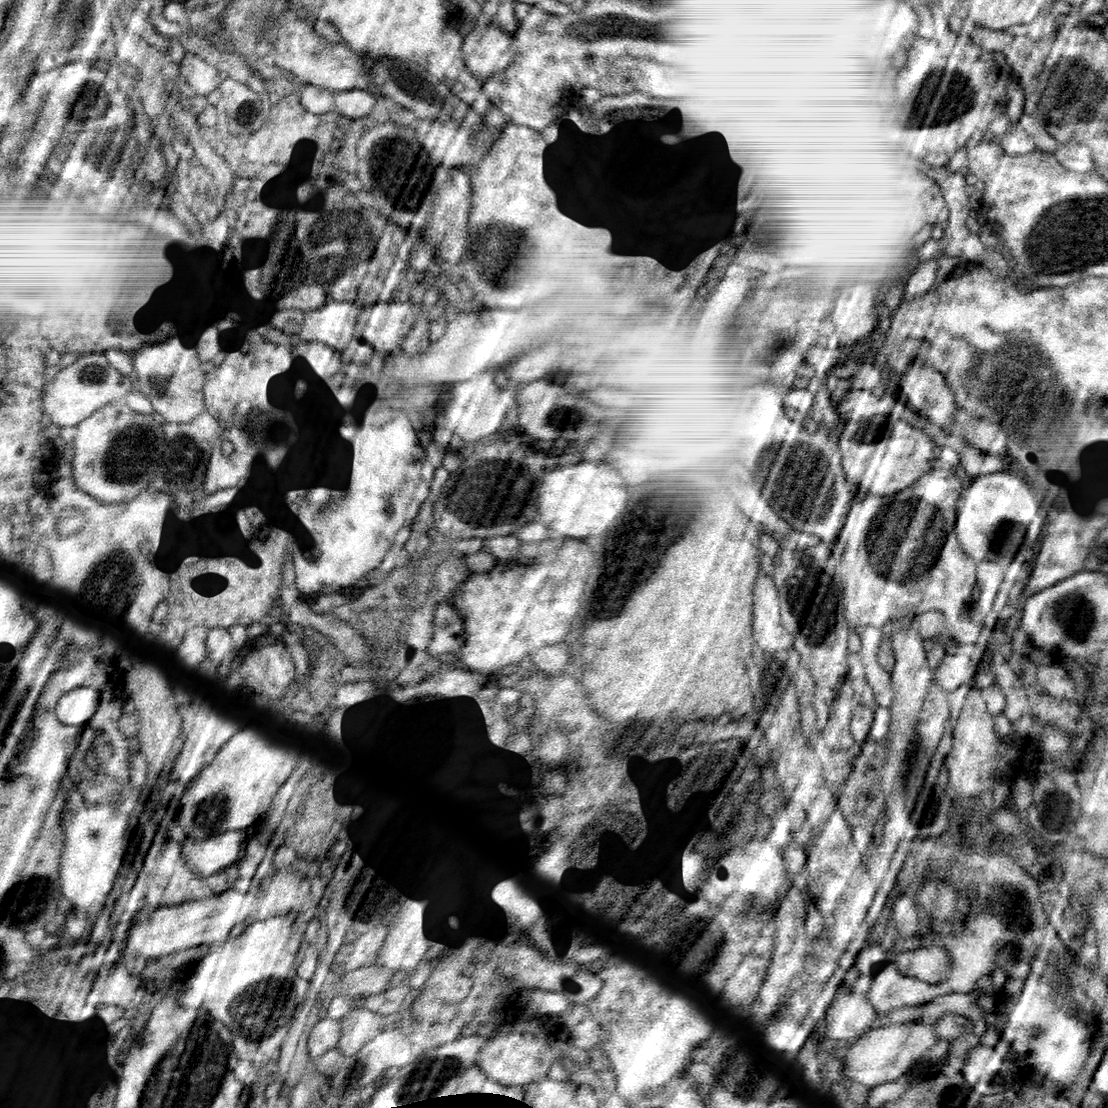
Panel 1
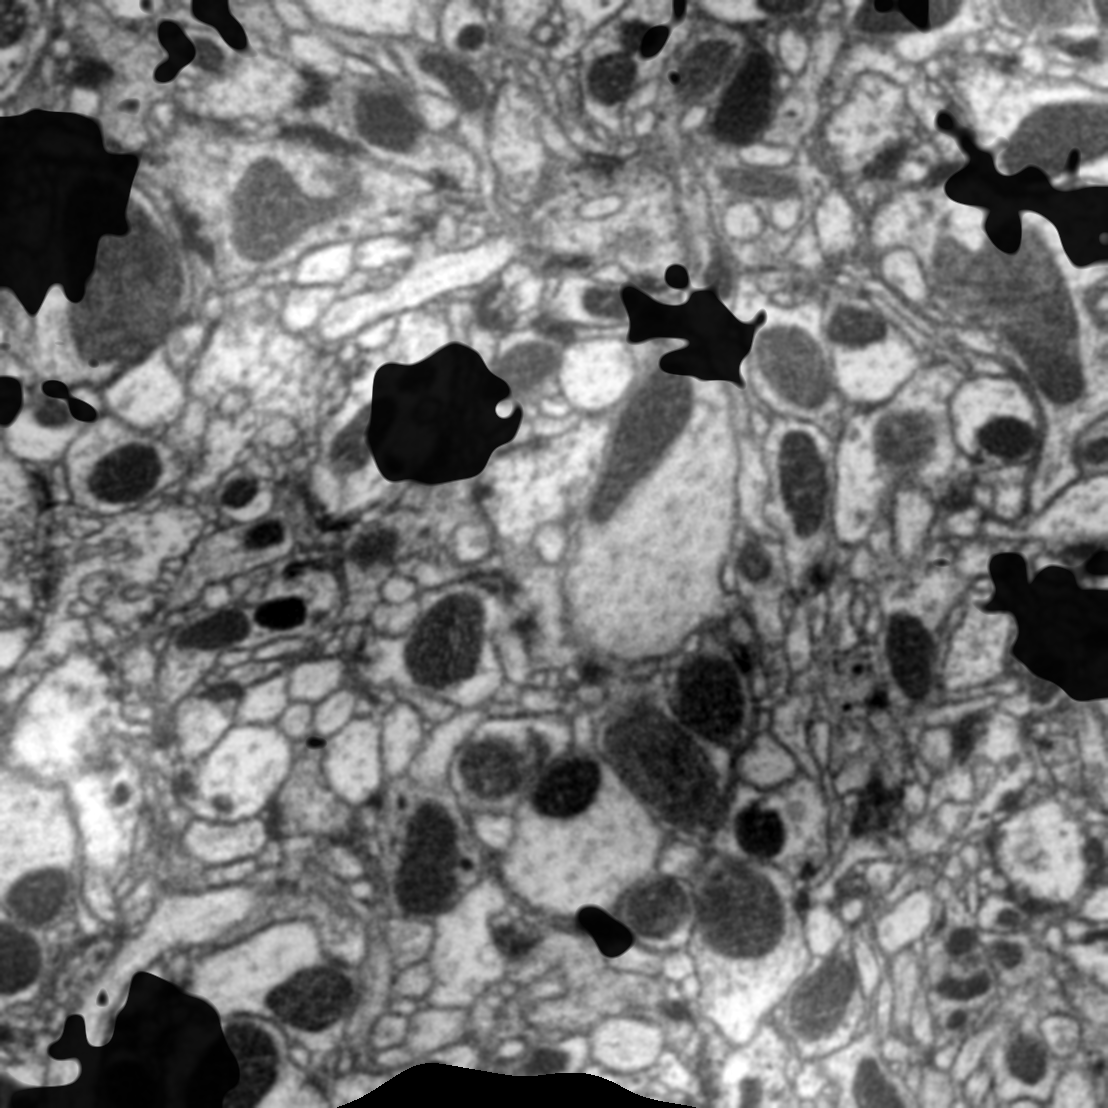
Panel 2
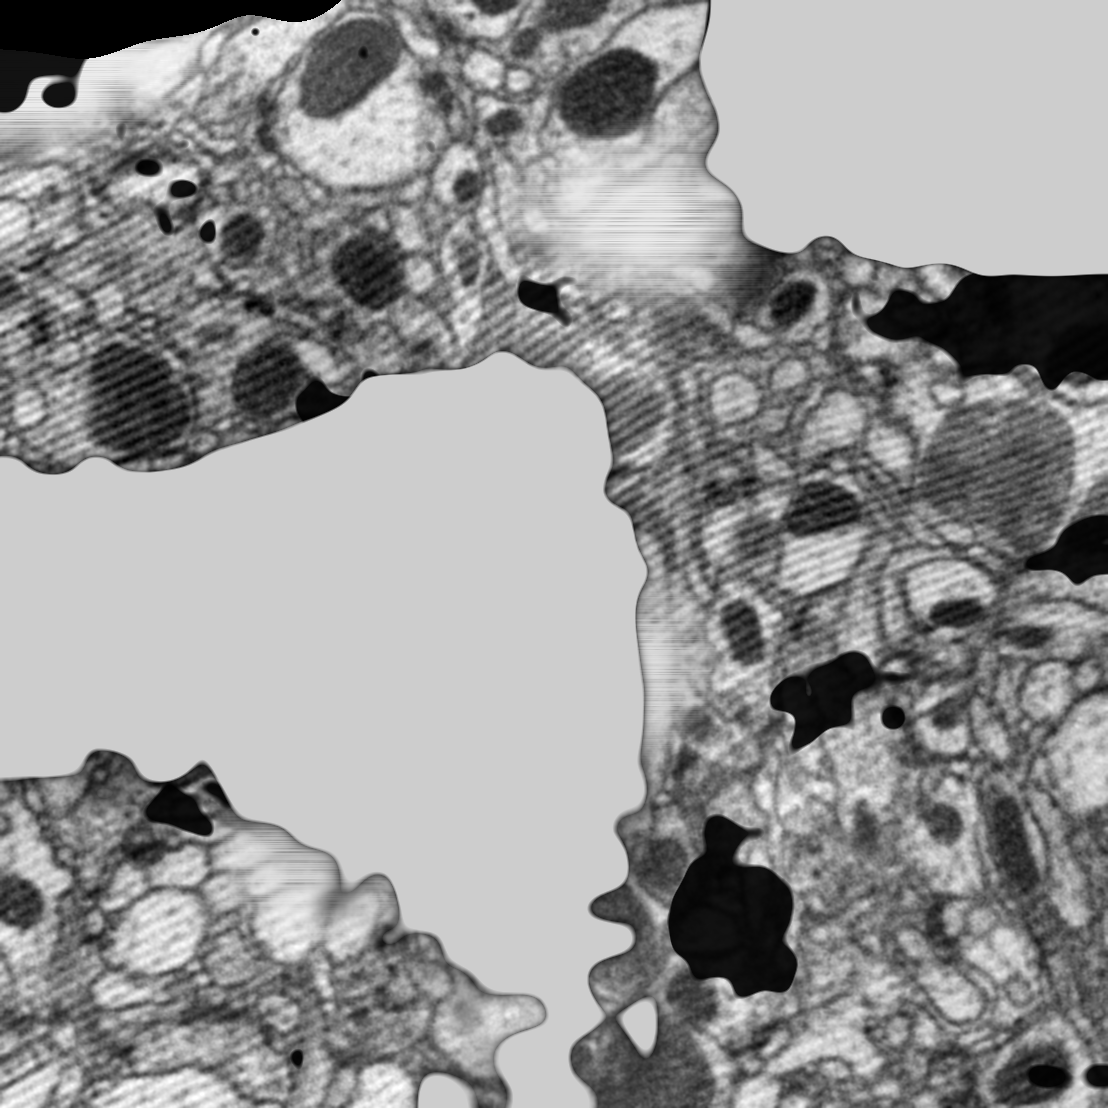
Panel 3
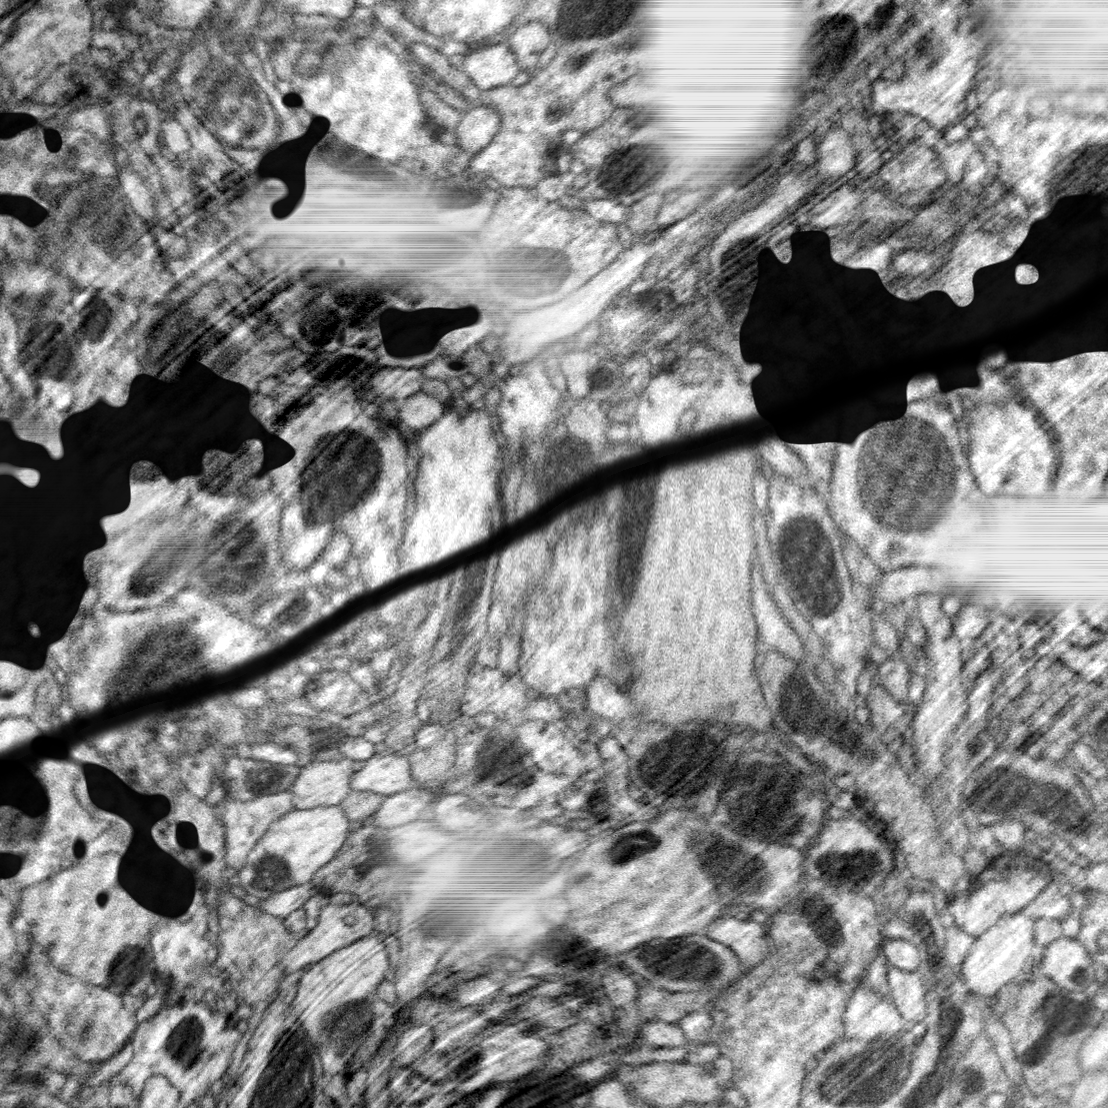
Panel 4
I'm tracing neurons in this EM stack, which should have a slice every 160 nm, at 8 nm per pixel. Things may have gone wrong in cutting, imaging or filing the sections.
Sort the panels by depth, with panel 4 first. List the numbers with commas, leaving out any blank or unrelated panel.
4, 1, 2, 3

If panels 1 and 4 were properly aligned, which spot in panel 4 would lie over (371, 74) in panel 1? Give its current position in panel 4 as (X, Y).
(364, 176)

